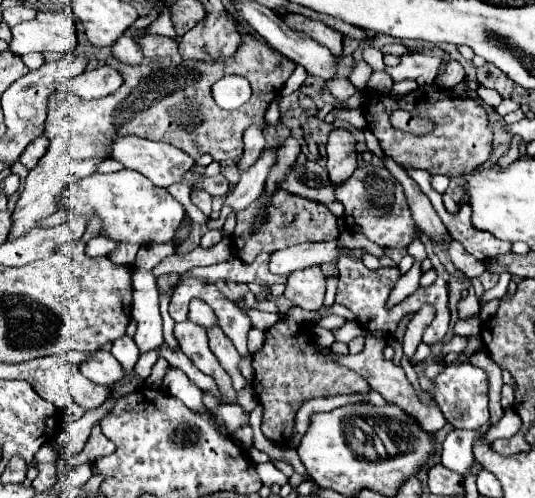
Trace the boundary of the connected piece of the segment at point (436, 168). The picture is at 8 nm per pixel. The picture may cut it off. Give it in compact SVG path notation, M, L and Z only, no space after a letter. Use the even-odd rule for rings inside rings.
M428 84L420 86L418 90L406 94L406 96L392 96L392 94L382 94L372 88L364 88L362 92L362 110L368 122L368 128L374 132L378 138L382 150L386 156L394 158L402 166L412 166L412 168L422 168L430 174L444 174L444 176L460 176L464 172L470 172L478 166L482 166L490 154L492 154L492 128L488 122L486 110L474 102L468 94L452 94L450 90L438 86L438 84ZM396 108L406 108L408 112L424 118L432 118L436 122L436 128L432 134L424 136L414 136L410 132L400 132L394 130L390 124L390 114Z

